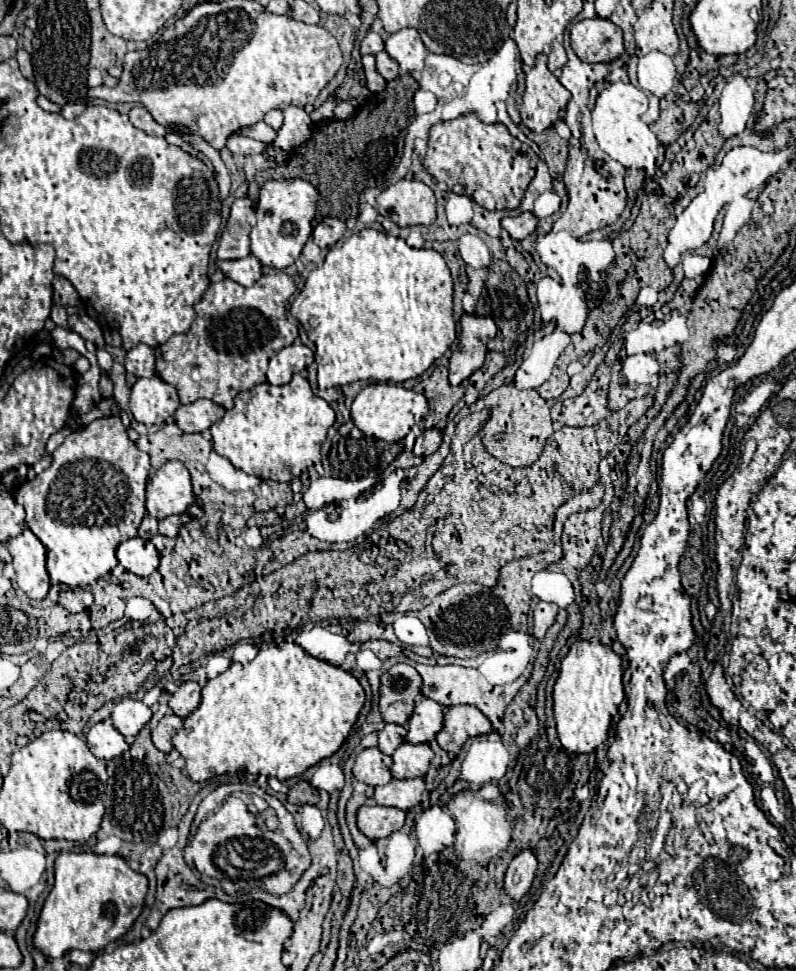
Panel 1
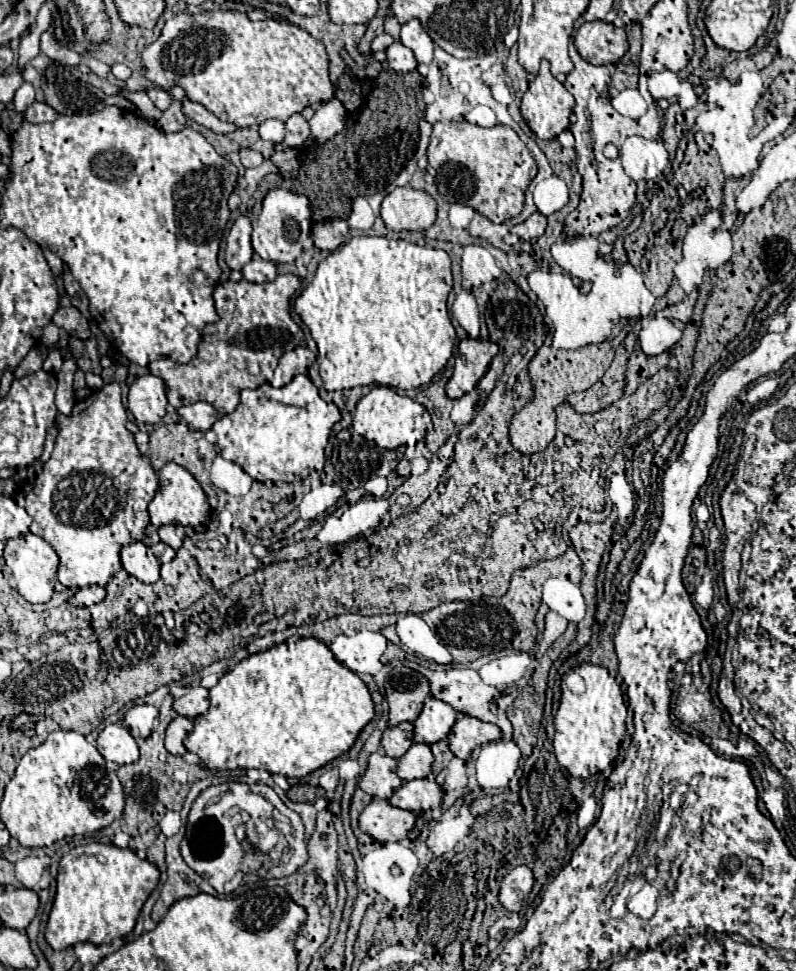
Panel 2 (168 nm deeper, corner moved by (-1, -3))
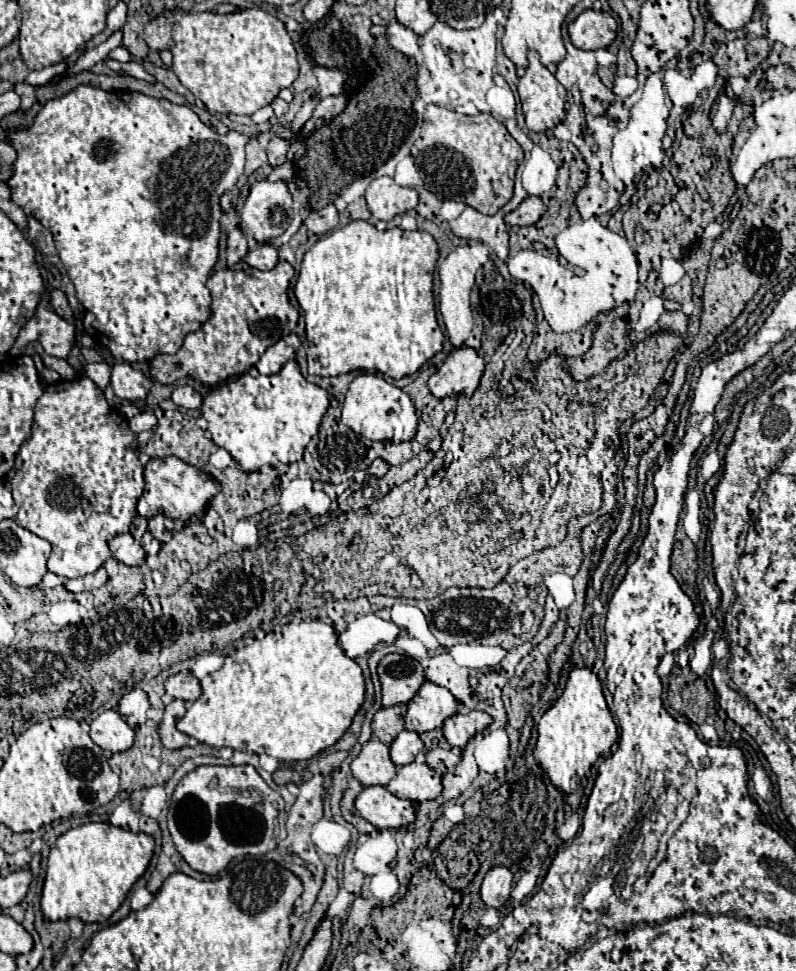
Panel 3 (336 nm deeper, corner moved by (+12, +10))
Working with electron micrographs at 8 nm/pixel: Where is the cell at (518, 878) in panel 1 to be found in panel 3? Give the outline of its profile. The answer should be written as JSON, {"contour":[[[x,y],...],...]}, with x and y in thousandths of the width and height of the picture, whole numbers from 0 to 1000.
{"contour":[[[619,893],[604,911],[604,926],[612,934],[629,934],[642,924],[644,901],[637,893]]]}

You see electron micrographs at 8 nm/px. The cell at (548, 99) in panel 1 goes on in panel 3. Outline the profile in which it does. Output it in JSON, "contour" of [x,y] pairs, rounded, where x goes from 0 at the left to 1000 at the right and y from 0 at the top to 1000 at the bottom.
{"contour":[[[665,53],[662,61],[665,69],[652,81],[649,92],[665,135],[680,137],[710,125],[712,96],[697,77],[677,63],[675,53]]]}

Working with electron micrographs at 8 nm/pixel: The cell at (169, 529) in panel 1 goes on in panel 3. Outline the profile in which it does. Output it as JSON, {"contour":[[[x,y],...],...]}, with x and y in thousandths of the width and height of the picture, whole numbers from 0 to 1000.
{"contour":[[[195,530],[187,535],[187,549],[202,559],[207,559],[217,553],[217,543],[220,543],[220,539],[207,530]]]}

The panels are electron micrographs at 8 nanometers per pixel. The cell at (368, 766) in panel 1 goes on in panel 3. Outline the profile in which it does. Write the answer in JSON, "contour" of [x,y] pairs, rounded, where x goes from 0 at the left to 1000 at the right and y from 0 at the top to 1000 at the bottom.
{"contour":[[[466,759],[466,763],[461,763],[454,775],[443,782],[441,796],[456,811],[486,808],[499,798],[499,790],[489,782],[489,769]]]}

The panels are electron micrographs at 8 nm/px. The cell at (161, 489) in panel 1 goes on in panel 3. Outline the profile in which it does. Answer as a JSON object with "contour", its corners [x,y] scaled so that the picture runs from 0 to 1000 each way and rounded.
{"contour":[[[222,471],[187,473],[182,479],[182,504],[172,518],[172,528],[182,535],[192,530],[207,530],[212,535],[235,537],[237,532],[253,535],[260,518],[278,506],[278,499],[258,485],[230,477]]]}

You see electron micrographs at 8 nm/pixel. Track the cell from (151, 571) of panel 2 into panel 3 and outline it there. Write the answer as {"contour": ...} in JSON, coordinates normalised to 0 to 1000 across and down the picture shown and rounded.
{"contour":[[[162,549],[147,551],[137,557],[137,565],[142,574],[157,582],[177,582],[182,578],[182,567],[172,555],[167,555]]]}

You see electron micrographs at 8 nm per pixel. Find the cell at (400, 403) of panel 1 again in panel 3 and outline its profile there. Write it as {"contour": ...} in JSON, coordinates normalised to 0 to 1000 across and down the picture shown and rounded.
{"contour":[[[451,384],[441,392],[431,415],[428,436],[466,454],[504,456],[519,452],[524,446],[524,425],[514,407],[471,384]]]}

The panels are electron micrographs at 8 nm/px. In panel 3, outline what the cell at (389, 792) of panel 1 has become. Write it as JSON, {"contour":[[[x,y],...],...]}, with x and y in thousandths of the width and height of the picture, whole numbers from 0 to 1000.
{"contour":[[[514,786],[501,790],[499,800],[486,808],[486,813],[514,825],[536,825],[554,819],[554,800],[536,786]]]}

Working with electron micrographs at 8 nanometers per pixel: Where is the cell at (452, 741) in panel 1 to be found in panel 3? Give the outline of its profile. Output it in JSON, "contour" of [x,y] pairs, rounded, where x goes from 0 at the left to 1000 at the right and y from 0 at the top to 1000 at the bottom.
{"contour":[[[609,732],[574,734],[557,745],[557,755],[567,769],[582,771],[592,759],[597,759],[599,755],[607,755],[617,745],[619,740]]]}

